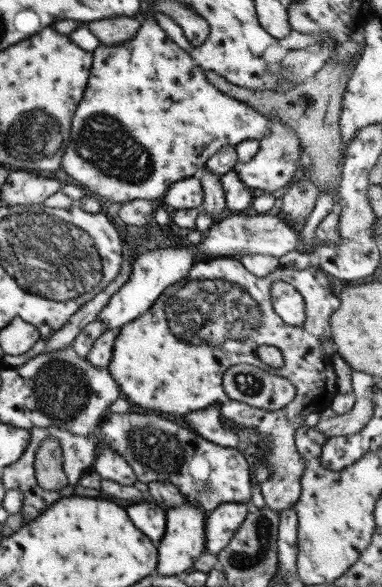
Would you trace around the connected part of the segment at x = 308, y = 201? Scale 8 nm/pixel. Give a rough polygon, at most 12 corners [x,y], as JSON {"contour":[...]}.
{"contour":[[294,180],[283,194],[278,215],[300,230],[319,190]]}

